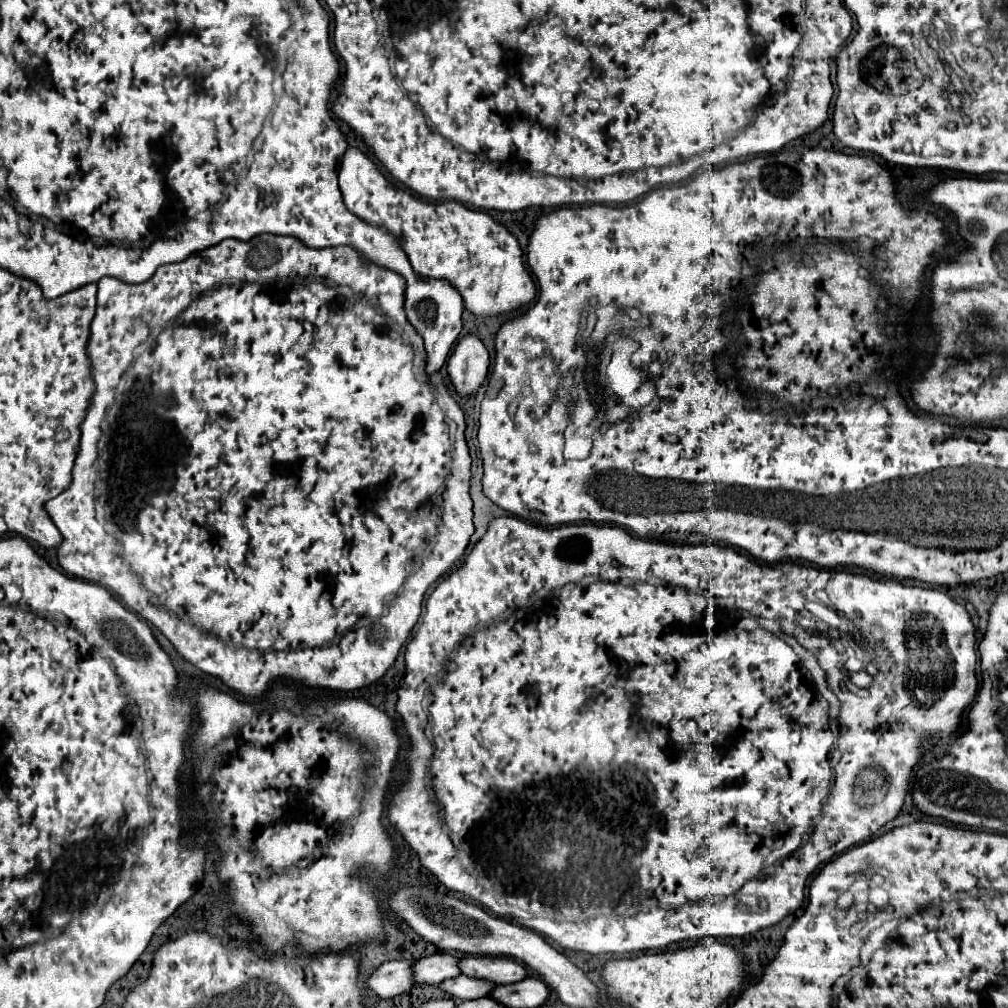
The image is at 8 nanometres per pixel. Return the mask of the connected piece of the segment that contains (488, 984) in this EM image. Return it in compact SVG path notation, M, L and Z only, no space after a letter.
M459 975L459 977L453 977L453 979L449 979L449 981L443 981L439 987L441 987L445 993L449 993L453 999L461 999L461 1001L463 1001L463 999L487 997L497 985L493 985L493 981Z

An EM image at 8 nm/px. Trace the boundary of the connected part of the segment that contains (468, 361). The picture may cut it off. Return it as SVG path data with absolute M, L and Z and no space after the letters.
M465 335L453 349L447 363L449 377L461 395L475 393L487 377L489 353L477 335Z

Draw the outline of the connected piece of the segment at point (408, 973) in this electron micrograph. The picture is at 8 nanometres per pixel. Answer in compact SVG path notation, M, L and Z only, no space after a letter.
M387 961L369 977L369 987L383 999L409 993L419 983L413 977L415 961Z

